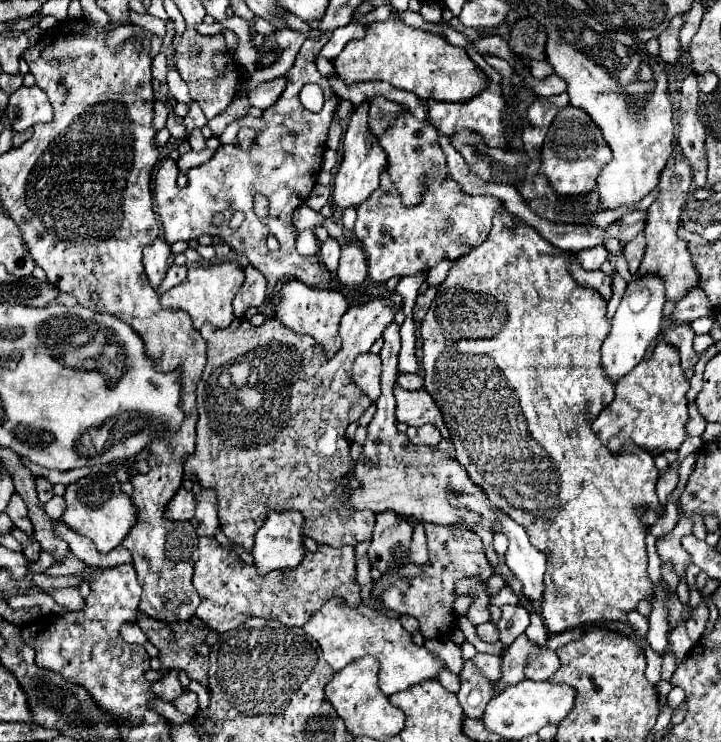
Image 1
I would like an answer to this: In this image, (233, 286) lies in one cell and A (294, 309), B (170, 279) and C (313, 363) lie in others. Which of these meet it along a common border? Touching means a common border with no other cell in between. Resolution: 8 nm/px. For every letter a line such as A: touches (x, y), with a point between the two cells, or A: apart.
A: apart
B: touches (178, 283)
C: touches (215, 326)

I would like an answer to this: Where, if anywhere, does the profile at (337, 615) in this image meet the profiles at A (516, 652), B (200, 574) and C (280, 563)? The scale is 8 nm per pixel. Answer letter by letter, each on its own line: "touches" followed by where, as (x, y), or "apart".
A: apart
B: touches (328, 601)
C: apart

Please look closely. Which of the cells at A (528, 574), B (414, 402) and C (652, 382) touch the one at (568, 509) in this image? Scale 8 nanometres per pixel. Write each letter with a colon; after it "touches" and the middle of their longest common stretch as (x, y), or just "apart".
A: touches (533, 547)
B: touches (439, 411)
C: touches (603, 442)

